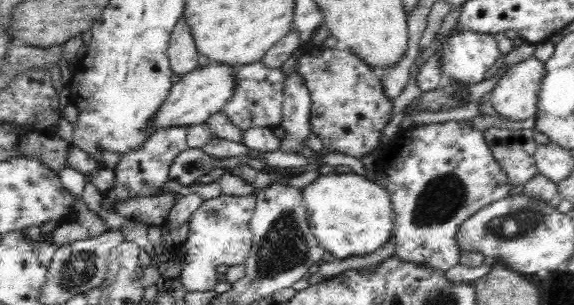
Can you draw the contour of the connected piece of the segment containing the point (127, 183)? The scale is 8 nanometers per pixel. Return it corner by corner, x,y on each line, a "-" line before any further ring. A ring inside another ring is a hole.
171,126
153,132
143,143
139,149
121,153
118,163
113,168
114,180
113,187
103,192
101,199
101,207
105,211
114,212
116,205
128,199
140,197
155,197
163,194
175,194
172,191
165,191
164,185
170,180
170,167
178,153
187,149
186,142
187,128
179,126

